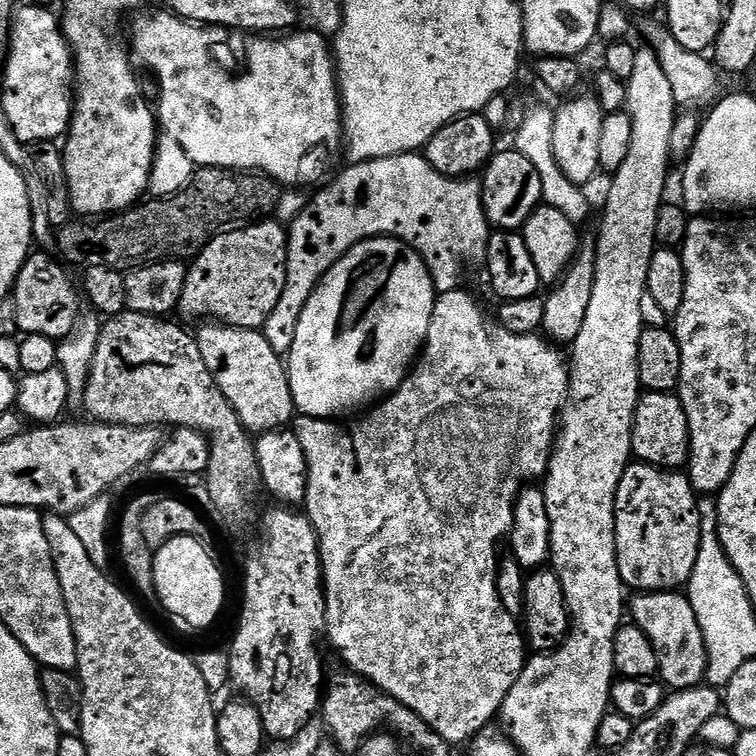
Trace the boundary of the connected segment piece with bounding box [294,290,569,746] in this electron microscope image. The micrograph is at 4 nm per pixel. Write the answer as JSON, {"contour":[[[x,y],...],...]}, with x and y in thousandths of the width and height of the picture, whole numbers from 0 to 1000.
{"contour":[[[614,385],[583,386],[578,390],[561,459],[545,491],[524,519],[488,538],[475,553],[459,558],[399,549],[393,549],[389,556],[394,585],[399,585],[399,595],[405,595],[407,652],[402,667],[406,685],[423,713],[429,800],[434,803],[434,841],[464,888],[480,894],[507,919],[519,921],[532,929],[532,934],[548,939],[548,944],[553,944],[553,950],[562,952],[577,970],[590,976],[590,981],[604,987],[618,985],[626,974],[660,948],[669,918],[675,918],[680,902],[685,902],[685,892],[690,892],[696,877],[694,837],[689,827],[688,831],[683,827],[687,825],[684,816],[676,815],[669,802],[664,802],[664,791],[659,791],[656,729],[661,725],[661,713],[665,709],[668,713],[677,702],[680,669],[690,642],[713,636],[725,623],[725,607],[730,603],[741,546],[751,521],[753,484],[747,467],[745,471],[741,467],[745,464],[726,454],[718,443],[692,444],[655,433],[651,435],[639,410],[630,403],[623,389]]]}

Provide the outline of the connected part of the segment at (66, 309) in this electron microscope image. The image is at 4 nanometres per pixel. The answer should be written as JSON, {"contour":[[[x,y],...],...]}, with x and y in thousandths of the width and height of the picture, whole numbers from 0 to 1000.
{"contour":[[[38,337],[37,345],[29,352],[21,369],[19,382],[21,431],[28,440],[40,444],[56,442],[61,447],[78,452],[87,442],[93,442],[98,426],[106,419],[108,392],[102,377],[99,381],[94,368],[66,340],[48,337]]]}

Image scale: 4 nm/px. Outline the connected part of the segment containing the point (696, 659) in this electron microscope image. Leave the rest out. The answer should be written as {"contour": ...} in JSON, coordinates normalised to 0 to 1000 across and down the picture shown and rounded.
{"contour":[[[903,782],[888,783],[847,783],[833,794],[833,820],[841,825],[854,844],[865,854],[865,865],[870,865],[870,894],[885,911],[923,910],[933,903],[937,893],[937,861],[929,844],[929,828],[923,828],[923,817],[918,812],[918,802],[913,802],[909,787]]]}

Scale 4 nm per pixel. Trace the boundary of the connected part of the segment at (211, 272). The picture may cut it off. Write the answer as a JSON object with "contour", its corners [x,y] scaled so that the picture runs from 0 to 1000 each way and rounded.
{"contour":[[[364,290],[298,304],[253,345],[246,378],[241,384],[237,417],[265,425],[279,421],[304,434],[348,435],[368,402],[368,394],[373,394],[380,345],[381,302]]]}

